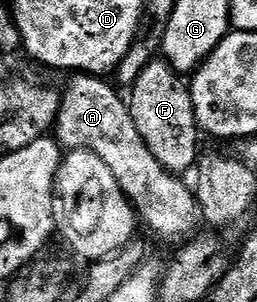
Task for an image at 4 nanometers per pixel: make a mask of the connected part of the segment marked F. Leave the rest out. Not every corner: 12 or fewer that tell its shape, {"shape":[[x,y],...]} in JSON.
{"shape":[[154,58],[126,103],[168,172],[191,173],[202,133],[189,85]]}

